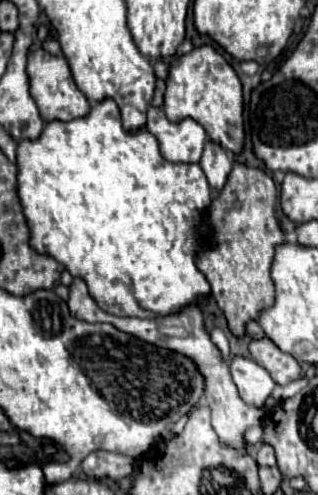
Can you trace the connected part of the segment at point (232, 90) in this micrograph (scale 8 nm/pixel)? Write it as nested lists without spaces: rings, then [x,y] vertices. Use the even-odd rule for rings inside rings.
[[[210,45],[196,47],[170,63],[162,109],[170,121],[182,121],[186,117],[192,117],[204,127],[204,131],[214,143],[220,143],[232,153],[242,151],[242,85],[234,69],[226,63],[226,59],[216,53],[216,49],[212,49]]]

